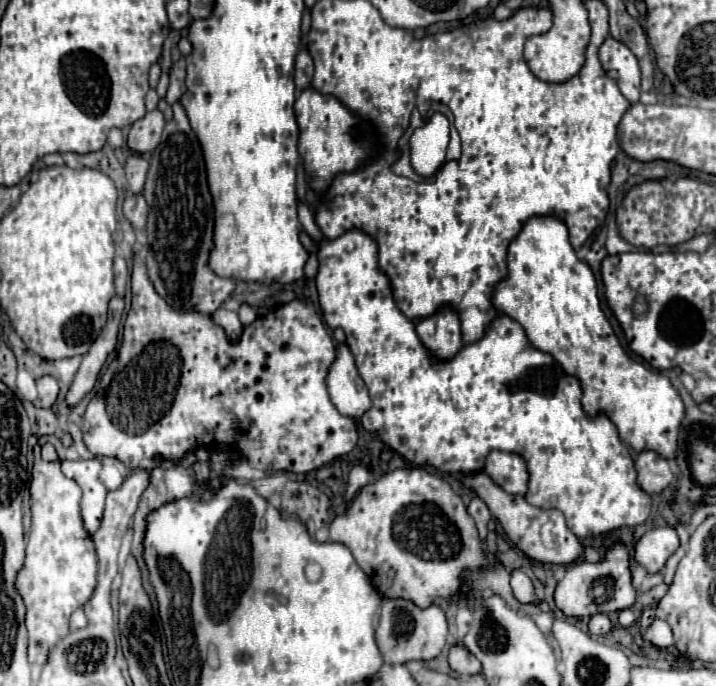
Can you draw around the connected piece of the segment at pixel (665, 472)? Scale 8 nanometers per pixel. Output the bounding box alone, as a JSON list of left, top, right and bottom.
[636,451,674,495]

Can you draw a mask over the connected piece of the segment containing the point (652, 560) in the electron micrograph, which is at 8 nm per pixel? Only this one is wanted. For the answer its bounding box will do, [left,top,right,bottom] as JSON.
[634,527,678,575]

